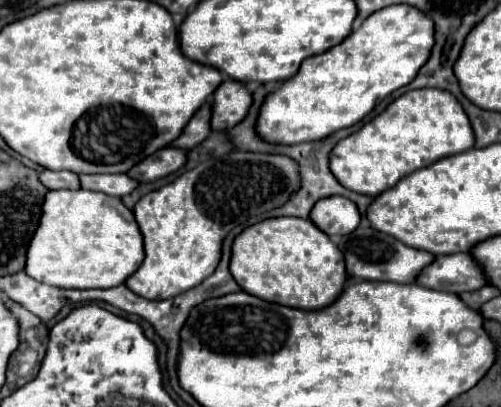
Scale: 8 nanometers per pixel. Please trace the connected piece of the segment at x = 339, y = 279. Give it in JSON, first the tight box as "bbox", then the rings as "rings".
{"bbox":[231,217,347,311],"rings":[[[299,217],[265,219],[237,235],[231,249],[231,275],[243,291],[259,299],[307,311],[331,305],[347,281],[339,247],[311,219]]]}

